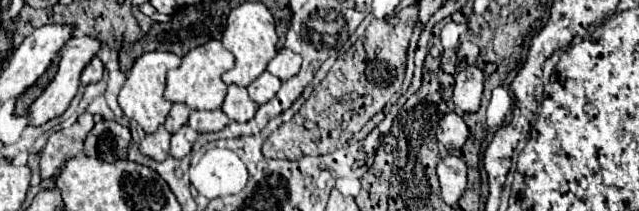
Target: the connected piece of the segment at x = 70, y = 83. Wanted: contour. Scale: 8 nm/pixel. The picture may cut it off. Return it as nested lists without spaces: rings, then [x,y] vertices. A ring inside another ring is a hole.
[[[89,35],[73,37],[73,39],[69,39],[69,41],[63,45],[63,49],[59,51],[61,61],[59,61],[59,71],[57,71],[55,79],[47,85],[47,89],[45,89],[45,91],[35,99],[35,103],[31,105],[31,111],[29,111],[31,125],[43,125],[43,123],[47,123],[49,119],[59,117],[59,115],[65,113],[65,109],[69,107],[71,99],[73,99],[75,93],[77,93],[81,71],[83,71],[85,65],[97,55],[99,49],[101,49],[101,41],[95,39],[95,37],[89,37]]]

